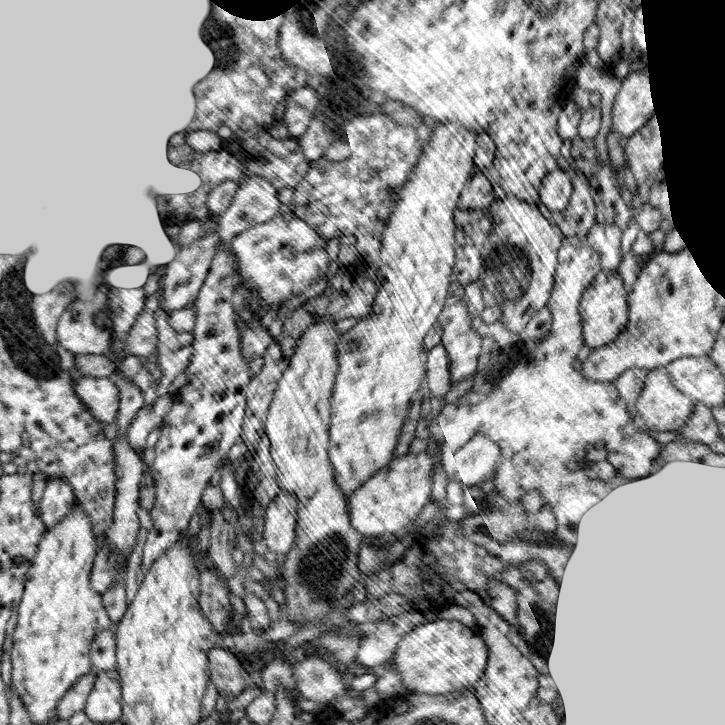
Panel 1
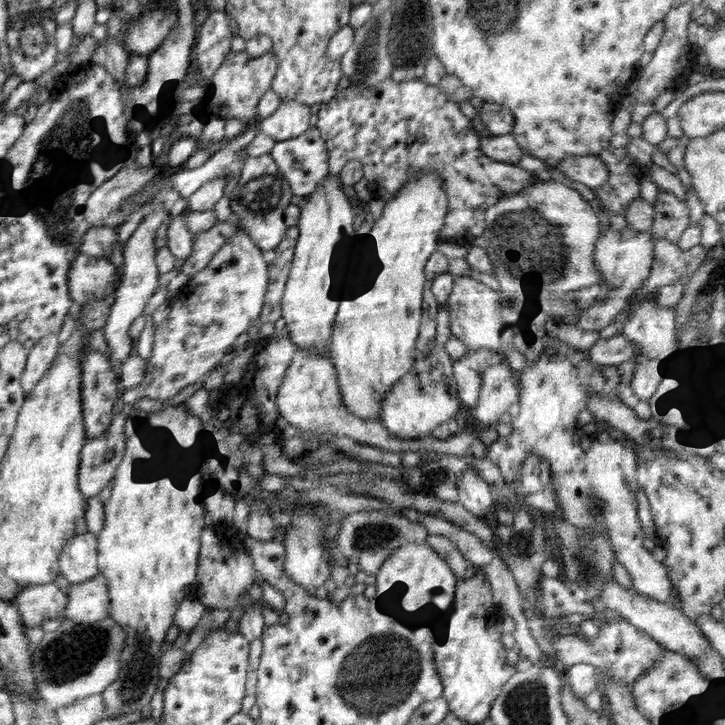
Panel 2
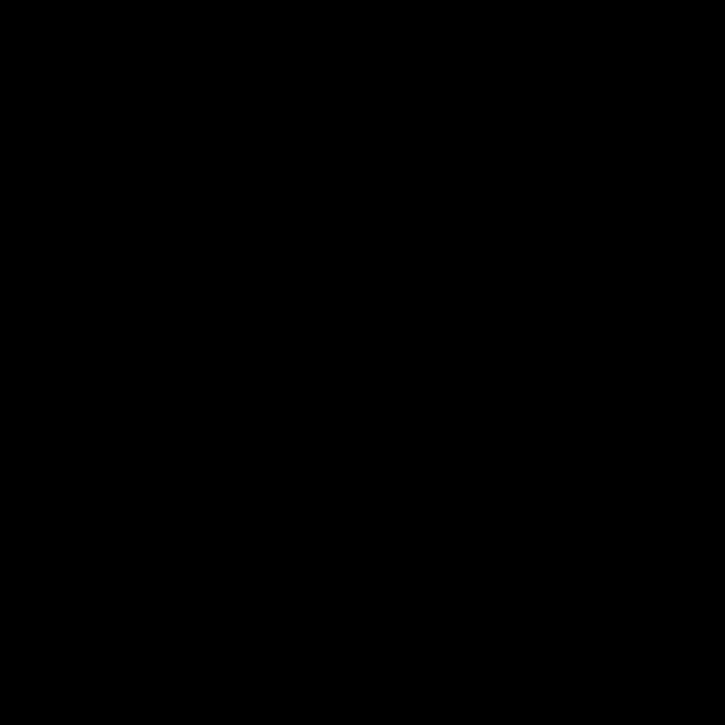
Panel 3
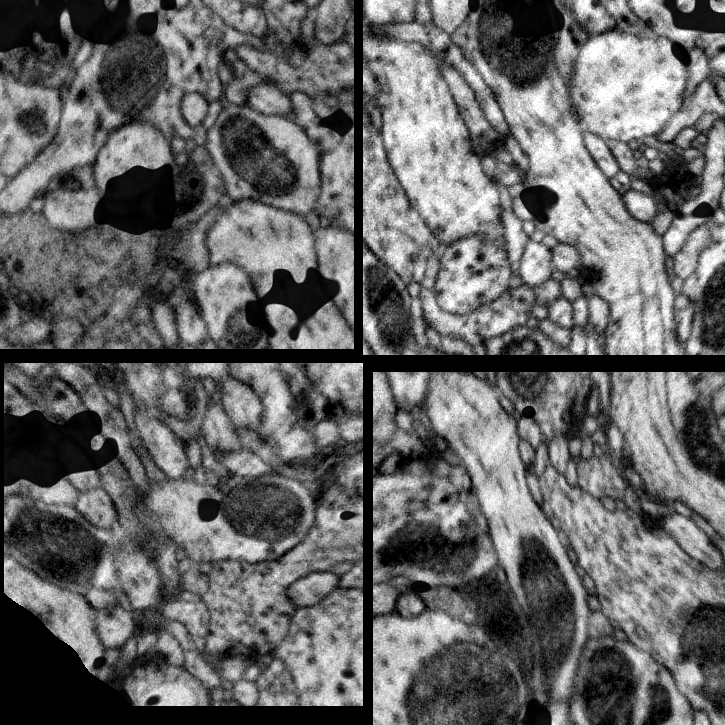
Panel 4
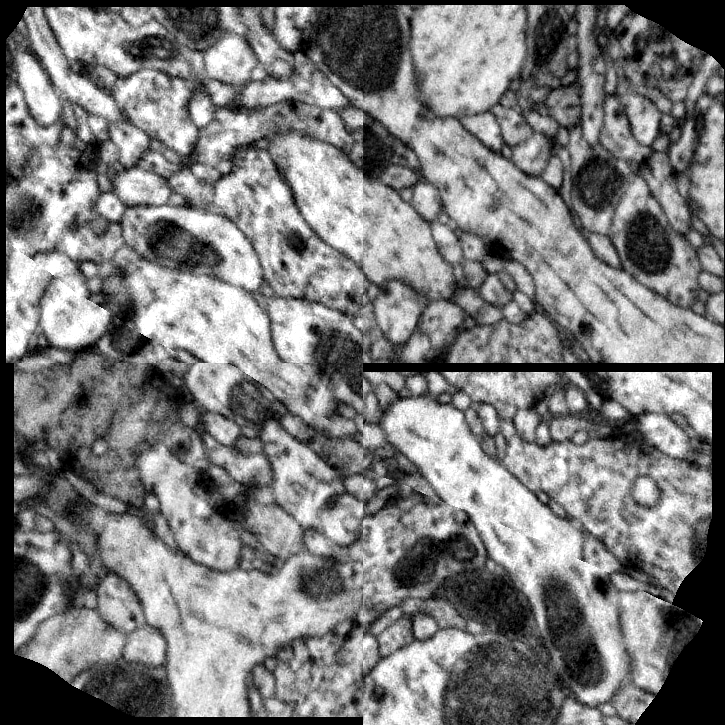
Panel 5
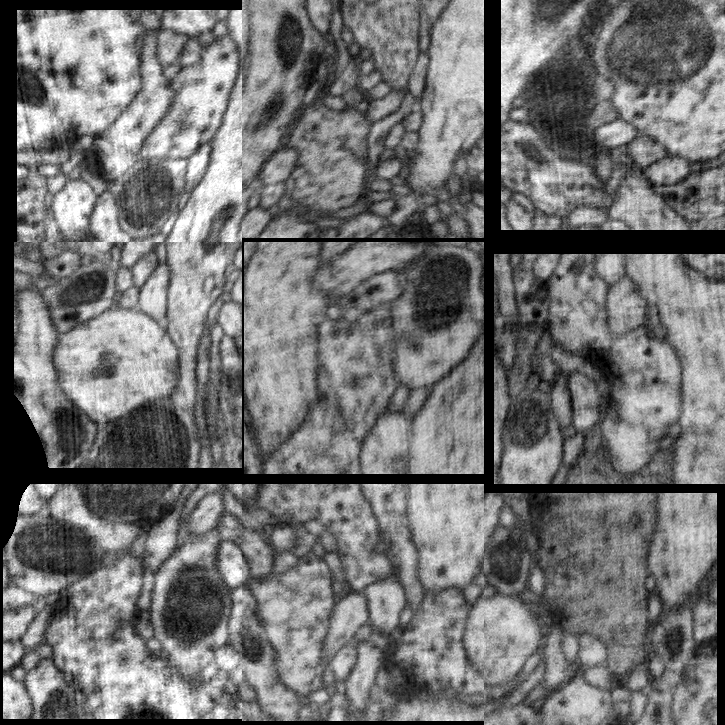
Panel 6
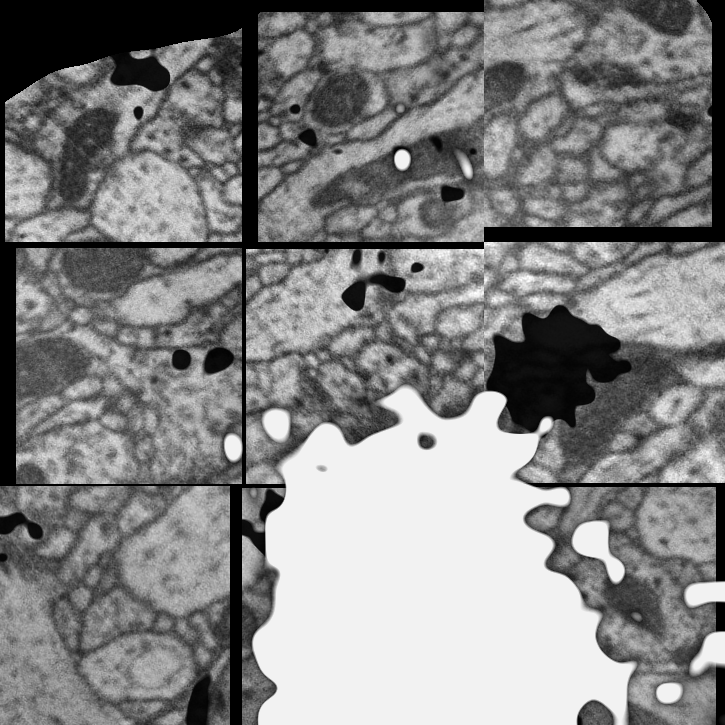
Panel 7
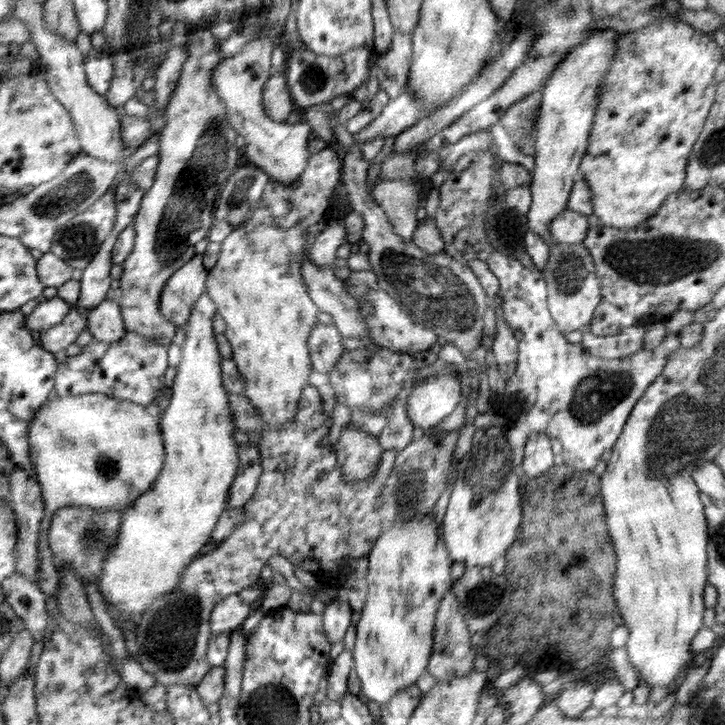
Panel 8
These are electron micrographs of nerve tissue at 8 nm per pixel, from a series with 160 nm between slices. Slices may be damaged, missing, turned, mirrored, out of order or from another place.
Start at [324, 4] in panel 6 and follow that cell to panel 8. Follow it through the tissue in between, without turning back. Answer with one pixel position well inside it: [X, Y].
[277, 103]

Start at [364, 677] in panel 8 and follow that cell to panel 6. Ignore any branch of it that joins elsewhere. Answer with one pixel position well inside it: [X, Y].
[455, 507]

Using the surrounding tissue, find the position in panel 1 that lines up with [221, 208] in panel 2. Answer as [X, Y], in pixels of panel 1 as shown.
[197, 310]

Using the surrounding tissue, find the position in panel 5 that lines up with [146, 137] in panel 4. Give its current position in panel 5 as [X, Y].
[63, 270]

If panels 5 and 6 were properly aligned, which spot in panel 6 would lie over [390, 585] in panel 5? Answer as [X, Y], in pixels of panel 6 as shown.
[593, 176]

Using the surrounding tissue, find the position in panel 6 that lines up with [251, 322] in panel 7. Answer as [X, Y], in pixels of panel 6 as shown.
[272, 355]

